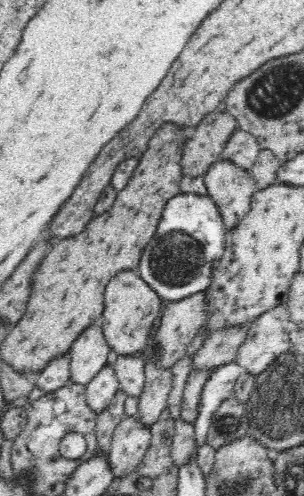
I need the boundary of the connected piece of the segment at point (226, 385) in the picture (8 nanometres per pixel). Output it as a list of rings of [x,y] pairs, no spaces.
[[[233,361],[215,368],[202,392],[199,415],[193,421],[195,430],[195,448],[200,448],[206,441],[212,415],[225,399],[234,394],[235,383],[241,375],[241,366]]]

